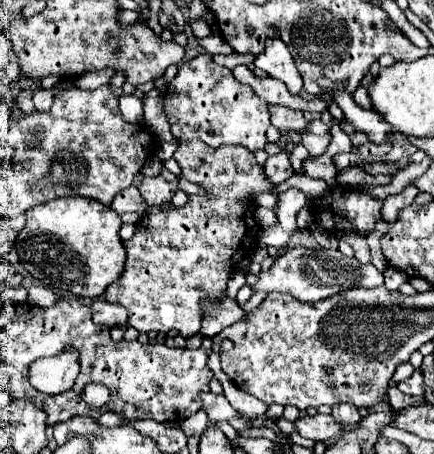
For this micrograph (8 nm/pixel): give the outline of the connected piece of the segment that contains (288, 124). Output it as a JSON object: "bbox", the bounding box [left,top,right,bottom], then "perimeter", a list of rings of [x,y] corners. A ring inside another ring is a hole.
{"bbox":[268,105,308,131],"perimeter":[[[268,105],[268,111],[272,115],[272,125],[278,127],[280,131],[296,131],[296,129],[302,129],[308,125],[302,111],[298,111],[298,109]]]}

